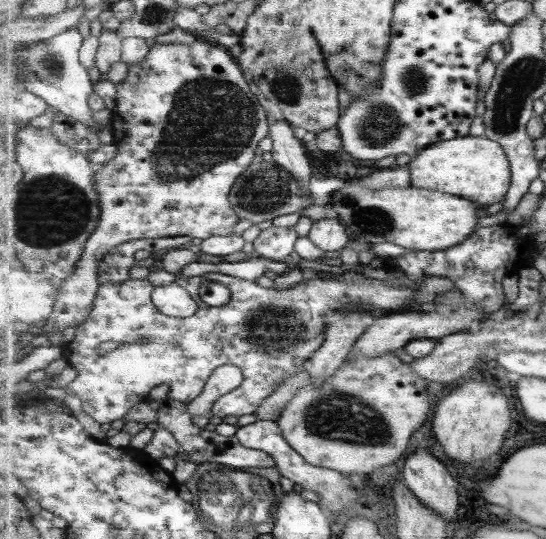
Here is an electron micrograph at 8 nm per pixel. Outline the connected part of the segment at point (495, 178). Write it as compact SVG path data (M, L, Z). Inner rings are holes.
M467 136L435 144L412 159L413 184L419 188L453 192L479 204L497 204L506 200L512 188L512 164L503 145L485 136Z

